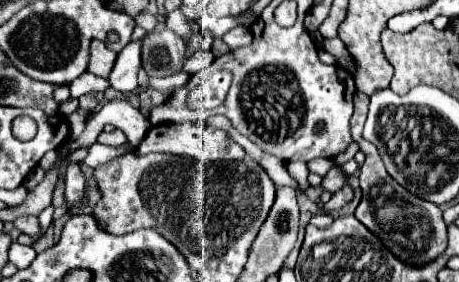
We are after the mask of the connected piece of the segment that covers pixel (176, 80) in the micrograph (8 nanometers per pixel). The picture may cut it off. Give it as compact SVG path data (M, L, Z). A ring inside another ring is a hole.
M180 70L180 72L176 72L176 74L172 74L172 76L168 76L168 78L150 78L150 87L156 88L156 90L160 90L160 92L164 92L166 96L168 94L172 94L176 88L180 88L180 86L184 86L186 84L186 80L188 80L188 74L184 72L184 70Z

